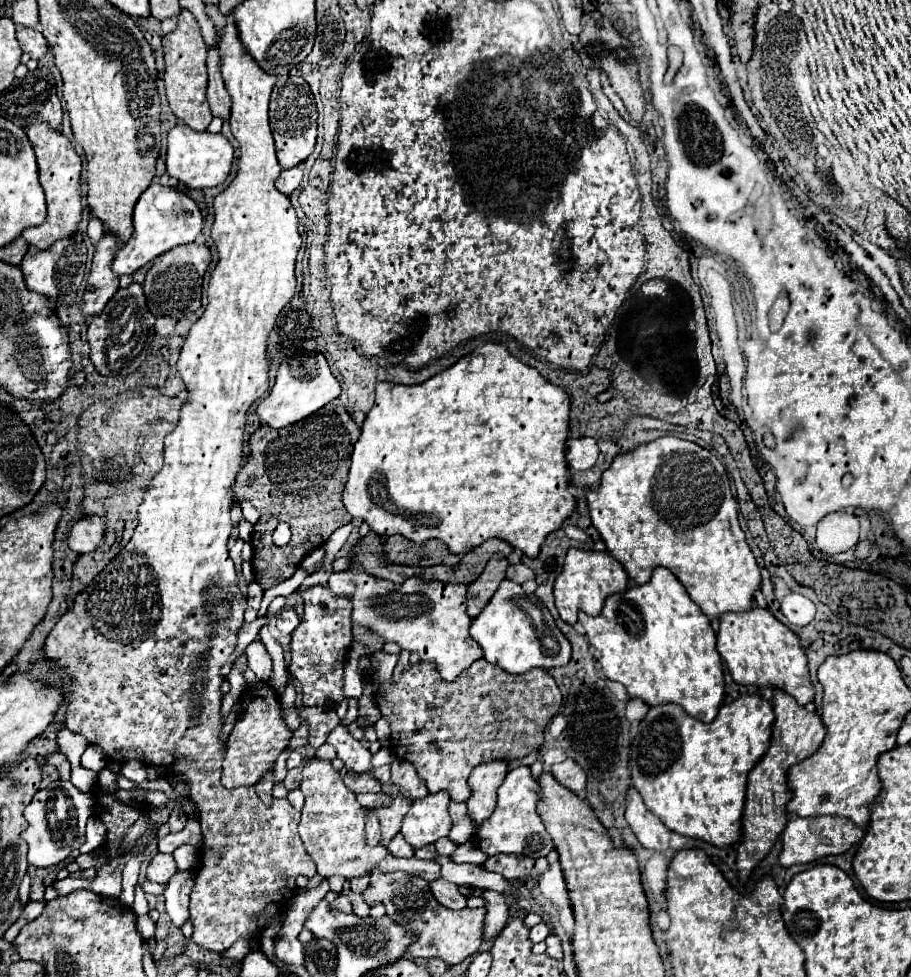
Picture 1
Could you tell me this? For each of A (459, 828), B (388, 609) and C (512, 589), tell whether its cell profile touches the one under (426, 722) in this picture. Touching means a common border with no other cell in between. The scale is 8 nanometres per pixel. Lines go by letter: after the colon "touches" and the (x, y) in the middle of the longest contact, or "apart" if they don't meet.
A: touches (458, 802)
B: touches (439, 673)
C: touches (512, 672)

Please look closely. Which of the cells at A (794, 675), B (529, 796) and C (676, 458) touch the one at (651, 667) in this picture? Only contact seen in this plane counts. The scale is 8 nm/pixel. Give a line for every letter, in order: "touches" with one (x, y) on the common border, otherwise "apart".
A: touches (717, 649)
B: apart
C: touches (681, 584)

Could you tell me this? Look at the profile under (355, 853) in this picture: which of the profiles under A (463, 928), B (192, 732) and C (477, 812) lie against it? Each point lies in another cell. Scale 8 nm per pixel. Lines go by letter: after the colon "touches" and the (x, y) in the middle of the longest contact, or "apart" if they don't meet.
A: touches (398, 870)
B: touches (304, 844)
C: apart

